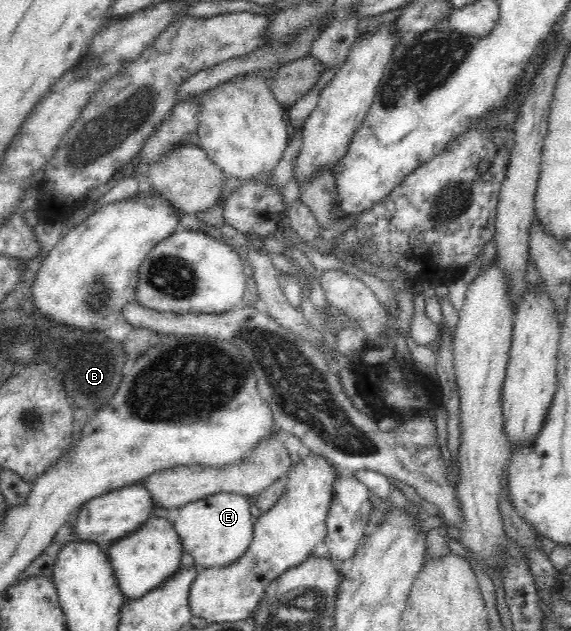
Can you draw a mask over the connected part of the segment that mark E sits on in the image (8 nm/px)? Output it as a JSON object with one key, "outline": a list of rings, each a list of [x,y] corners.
{"outline":[[[221,492],[179,506],[178,517],[171,524],[181,541],[182,550],[191,554],[195,565],[203,569],[227,566],[245,552],[253,538],[251,510],[246,496]]]}

